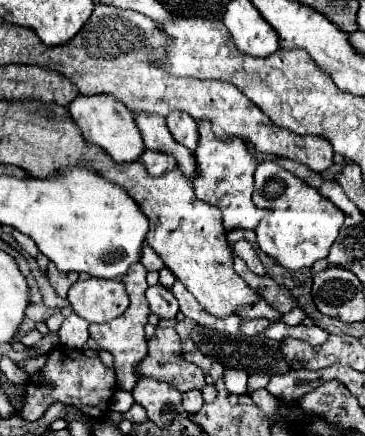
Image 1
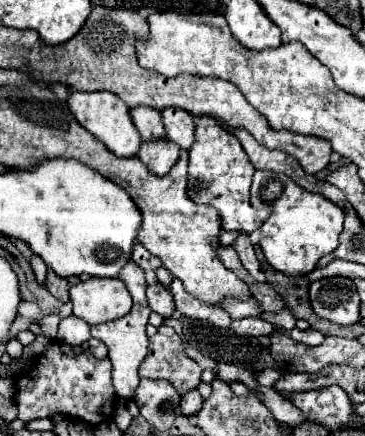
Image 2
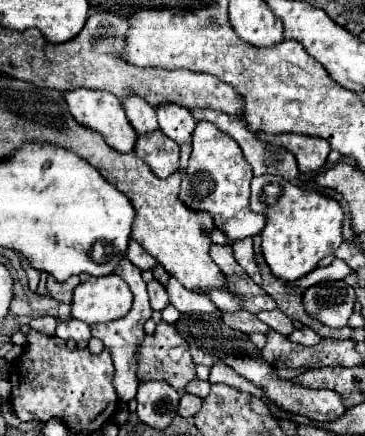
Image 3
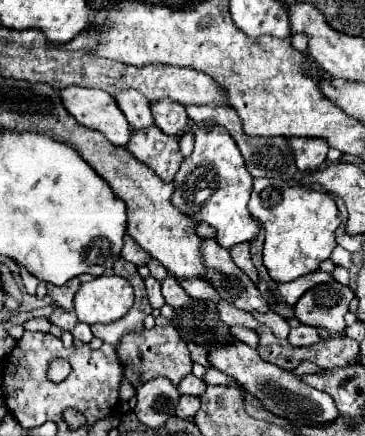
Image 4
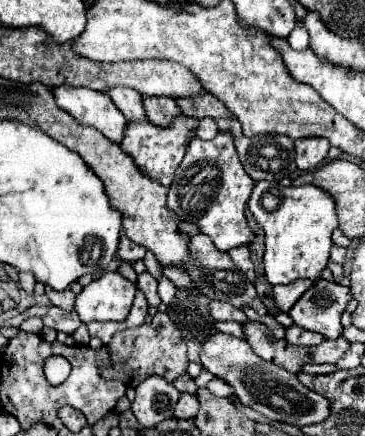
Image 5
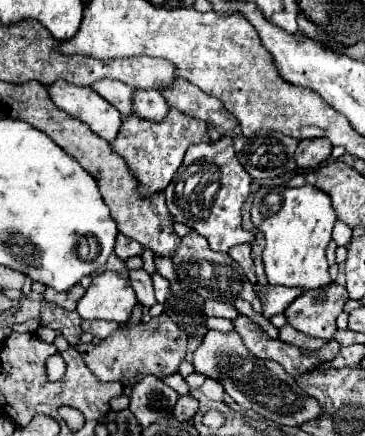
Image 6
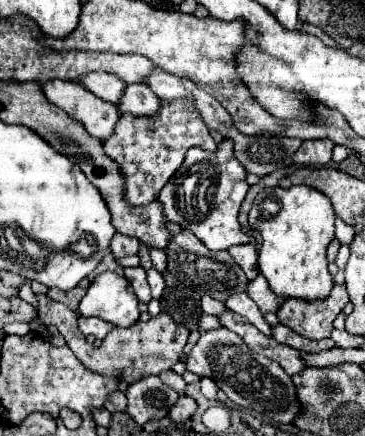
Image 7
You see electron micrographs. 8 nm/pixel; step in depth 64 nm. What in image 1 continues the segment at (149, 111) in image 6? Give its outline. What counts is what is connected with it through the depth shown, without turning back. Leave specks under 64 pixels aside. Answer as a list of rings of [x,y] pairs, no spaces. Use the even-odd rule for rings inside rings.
[[[170,112],[170,116],[166,118],[166,124],[168,124],[168,130],[172,132],[176,142],[184,144],[190,150],[196,150],[196,146],[198,146],[198,124],[196,124],[196,120],[192,120],[184,112]]]

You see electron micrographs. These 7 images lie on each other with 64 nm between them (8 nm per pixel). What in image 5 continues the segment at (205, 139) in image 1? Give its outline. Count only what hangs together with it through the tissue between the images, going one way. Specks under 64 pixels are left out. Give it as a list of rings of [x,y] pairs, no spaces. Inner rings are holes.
[[[218,132],[212,140],[196,136],[174,174],[174,182],[168,190],[168,206],[182,220],[198,224],[200,230],[212,238],[218,250],[228,252],[230,248],[250,244],[254,240],[254,232],[244,216],[252,188],[254,180],[246,174],[228,132]]]

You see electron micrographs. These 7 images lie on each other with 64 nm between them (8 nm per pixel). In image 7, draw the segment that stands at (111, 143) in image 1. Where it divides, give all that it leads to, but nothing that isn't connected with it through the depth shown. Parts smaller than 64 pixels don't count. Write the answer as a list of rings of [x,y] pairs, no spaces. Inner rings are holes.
[[[52,80],[48,84],[42,84],[42,88],[52,104],[56,104],[64,112],[68,112],[68,116],[84,124],[92,136],[106,140],[114,134],[116,122],[120,118],[118,108],[114,104],[108,104],[106,100],[100,100],[80,82]]]

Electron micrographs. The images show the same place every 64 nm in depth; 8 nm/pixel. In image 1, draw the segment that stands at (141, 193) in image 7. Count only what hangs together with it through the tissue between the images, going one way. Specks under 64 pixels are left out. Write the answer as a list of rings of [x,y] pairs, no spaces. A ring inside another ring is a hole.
[[[146,150],[144,152],[142,164],[146,166],[146,170],[152,176],[164,176],[164,174],[172,172],[174,166],[176,166],[176,164],[172,164],[172,158],[170,156],[164,156],[162,152],[152,152],[152,150]]]

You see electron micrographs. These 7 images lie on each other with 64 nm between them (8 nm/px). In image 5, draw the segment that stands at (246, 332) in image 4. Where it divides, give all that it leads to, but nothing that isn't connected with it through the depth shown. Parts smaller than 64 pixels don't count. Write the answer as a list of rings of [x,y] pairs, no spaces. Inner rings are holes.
[[[217,321],[216,329],[219,332],[235,336],[237,338],[245,339],[245,334],[243,332],[242,325],[238,322],[233,321]]]

